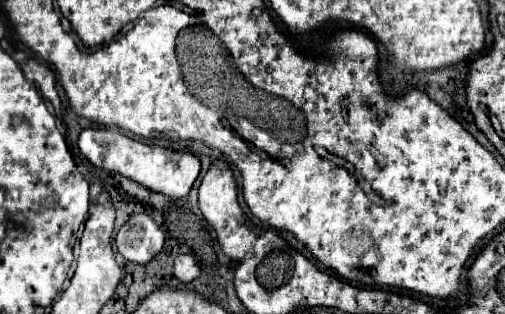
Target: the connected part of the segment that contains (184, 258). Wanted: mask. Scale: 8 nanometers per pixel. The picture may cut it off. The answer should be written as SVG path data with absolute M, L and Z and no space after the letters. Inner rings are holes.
M180 254L180 256L174 260L174 276L176 276L180 282L188 284L188 282L192 282L194 278L198 278L198 274L200 274L200 266L198 266L198 262L194 260L194 256L190 256L190 254Z

